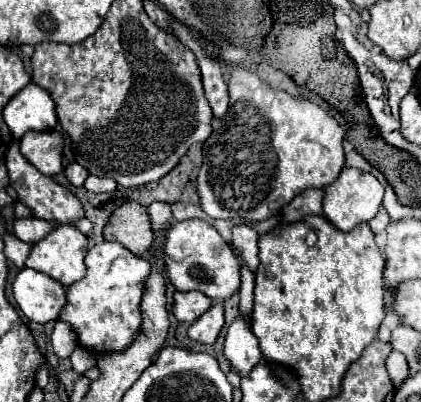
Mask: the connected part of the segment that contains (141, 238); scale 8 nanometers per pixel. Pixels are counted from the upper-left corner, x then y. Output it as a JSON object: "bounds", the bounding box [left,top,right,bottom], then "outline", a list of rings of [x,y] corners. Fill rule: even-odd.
{"bounds":[103,201,153,257],"outline":[[[127,201],[111,215],[103,231],[107,241],[117,241],[133,255],[143,257],[153,243],[153,229],[147,209],[135,201]]]}

